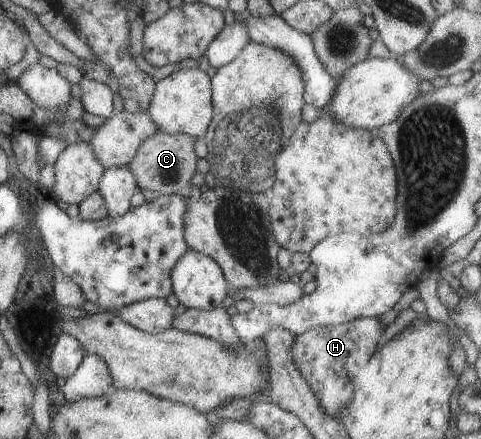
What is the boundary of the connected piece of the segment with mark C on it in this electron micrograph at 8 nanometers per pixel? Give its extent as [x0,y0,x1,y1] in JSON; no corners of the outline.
[126,133,197,196]

